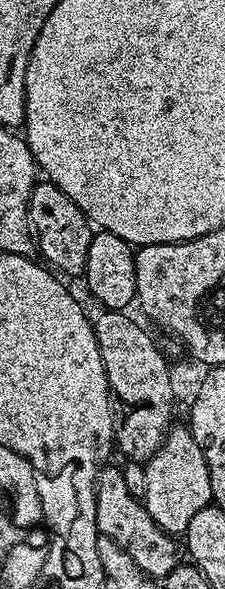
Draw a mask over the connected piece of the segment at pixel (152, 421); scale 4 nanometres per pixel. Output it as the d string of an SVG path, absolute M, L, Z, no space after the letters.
M109 308L106 314L101 314L93 322L95 340L99 344L99 356L103 356L103 368L107 372L109 389L112 397L117 398L131 409L126 412L125 419L118 421L115 426L115 446L121 450L122 459L142 464L155 456L157 449L164 442L167 431L170 429L173 418L173 378L169 375L169 362L161 355L157 342L136 322L125 314L120 314L120 309Z

